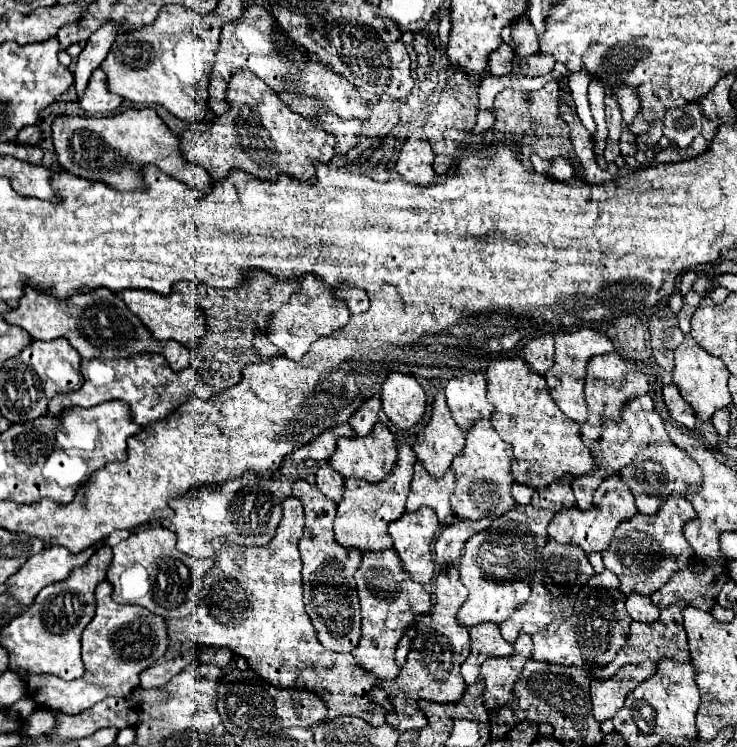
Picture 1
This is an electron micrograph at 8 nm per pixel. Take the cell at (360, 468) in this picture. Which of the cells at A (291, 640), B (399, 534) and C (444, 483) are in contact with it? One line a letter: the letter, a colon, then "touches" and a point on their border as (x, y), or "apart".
A: apart
B: apart
C: apart

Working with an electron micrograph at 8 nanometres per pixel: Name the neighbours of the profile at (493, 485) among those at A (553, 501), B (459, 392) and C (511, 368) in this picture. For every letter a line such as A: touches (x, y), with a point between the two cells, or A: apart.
A: apart
B: touches (477, 421)
C: touches (509, 445)

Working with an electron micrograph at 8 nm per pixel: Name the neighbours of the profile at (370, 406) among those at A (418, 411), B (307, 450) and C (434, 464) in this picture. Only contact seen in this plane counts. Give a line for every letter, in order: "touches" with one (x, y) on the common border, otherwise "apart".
A: touches (380, 400)
B: touches (351, 427)
C: apart

